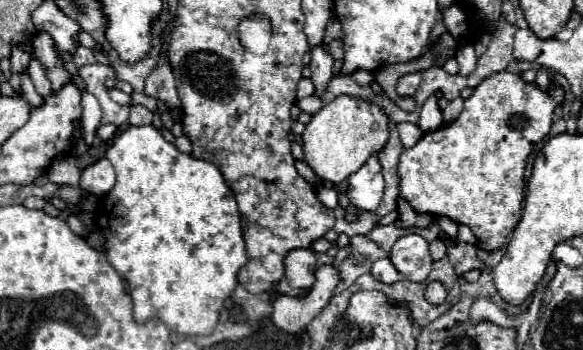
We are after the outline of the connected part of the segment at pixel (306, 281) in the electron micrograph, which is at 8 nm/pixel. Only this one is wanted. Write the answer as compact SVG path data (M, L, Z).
M294 249L284 259L286 279L294 289L310 289L316 273L316 253L312 249Z

